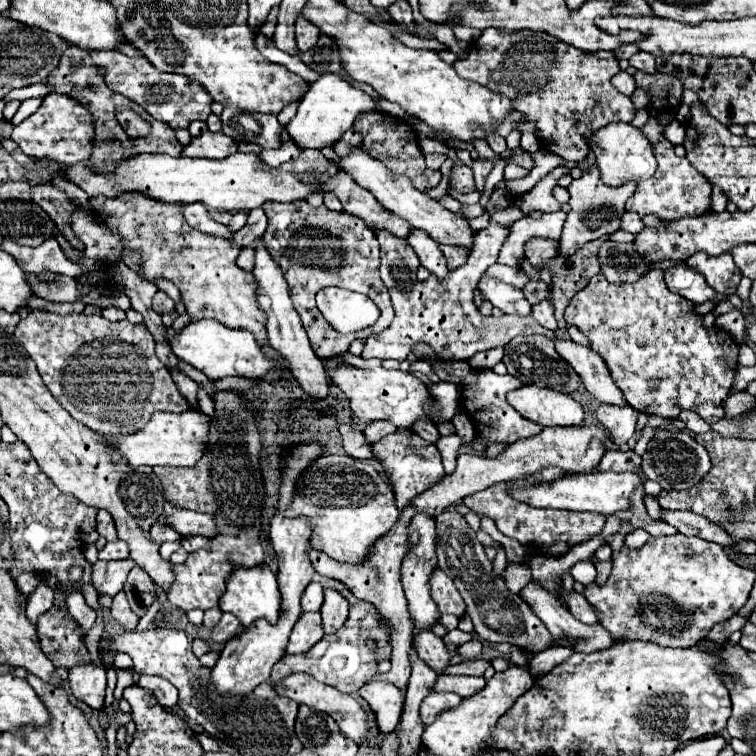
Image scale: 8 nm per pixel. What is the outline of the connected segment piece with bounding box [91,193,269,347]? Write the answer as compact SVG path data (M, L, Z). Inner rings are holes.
M125 193L117 199L97 197L91 199L91 207L97 217L113 231L119 231L127 251L139 251L143 257L143 273L149 279L165 277L175 283L185 303L191 321L217 319L225 327L245 329L255 335L259 347L267 347L267 317L257 305L257 281L253 273L245 273L235 265L239 247L227 243L227 239L199 233L181 219L179 203L161 203L141 193Z

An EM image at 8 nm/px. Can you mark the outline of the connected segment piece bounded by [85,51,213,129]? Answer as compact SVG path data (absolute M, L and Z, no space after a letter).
M91 51L85 57L85 65L105 67L105 83L109 89L125 95L133 103L141 105L153 119L169 123L173 129L187 129L191 121L205 121L211 113L211 95L193 79L175 73L163 73L155 69L145 57L127 57L117 51Z

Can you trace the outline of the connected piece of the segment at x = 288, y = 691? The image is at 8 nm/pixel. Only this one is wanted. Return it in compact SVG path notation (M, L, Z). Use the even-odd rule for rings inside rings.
M293 673L293 675L281 679L279 683L271 683L271 685L277 691L277 695L281 695L281 697L289 697L289 699L297 701L299 705L309 705L309 707L313 705L315 709L329 713L335 719L335 723L339 725L339 729L349 739L353 739L355 743L361 743L361 741L367 739L367 731L369 731L367 713L361 709L361 705L351 695L341 693L341 691L337 691L337 689L325 685L325 683L319 683L317 679L313 679L311 675L305 675L305 673Z

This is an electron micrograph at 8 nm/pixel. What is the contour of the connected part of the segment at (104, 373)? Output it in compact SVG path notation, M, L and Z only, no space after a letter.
M31 311L15 327L15 337L35 359L37 369L61 407L89 429L103 435L133 435L141 431L155 411L183 413L189 409L173 383L167 367L155 355L155 341L145 325L133 325L127 319L113 323L101 315L55 315L49 311Z

